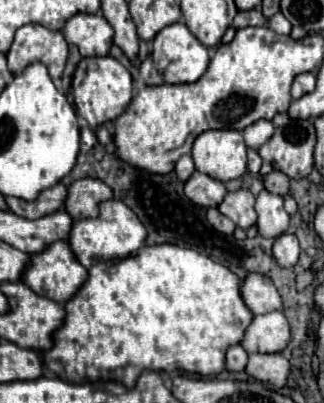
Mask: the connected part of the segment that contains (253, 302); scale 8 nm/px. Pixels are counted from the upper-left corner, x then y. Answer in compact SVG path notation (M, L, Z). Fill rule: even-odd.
M248 273L246 279L240 283L240 295L242 295L246 307L254 315L262 315L268 311L282 309L280 295L278 295L272 281L270 281L270 305L268 305L268 279L270 277L260 275L260 273Z

